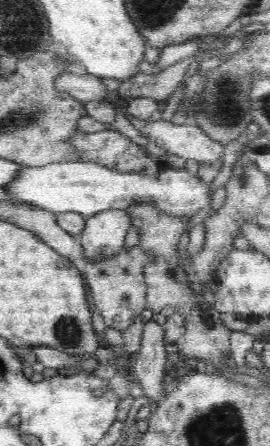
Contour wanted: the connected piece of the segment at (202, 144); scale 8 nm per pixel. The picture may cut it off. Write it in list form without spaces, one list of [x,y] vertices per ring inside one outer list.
[[[128,112],[127,117],[135,129],[169,154],[173,153],[186,160],[194,159],[198,164],[215,164],[217,159],[223,159],[224,147],[192,122],[177,125],[171,120],[139,120]]]

